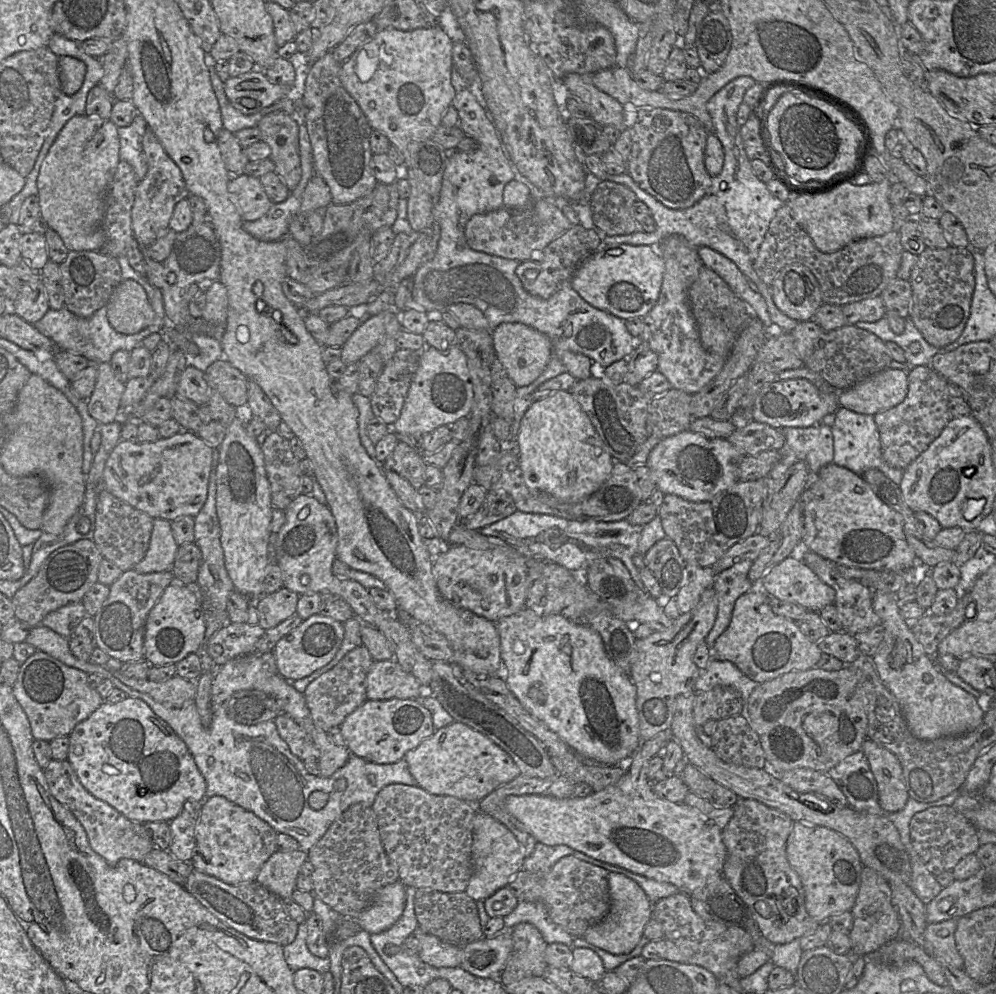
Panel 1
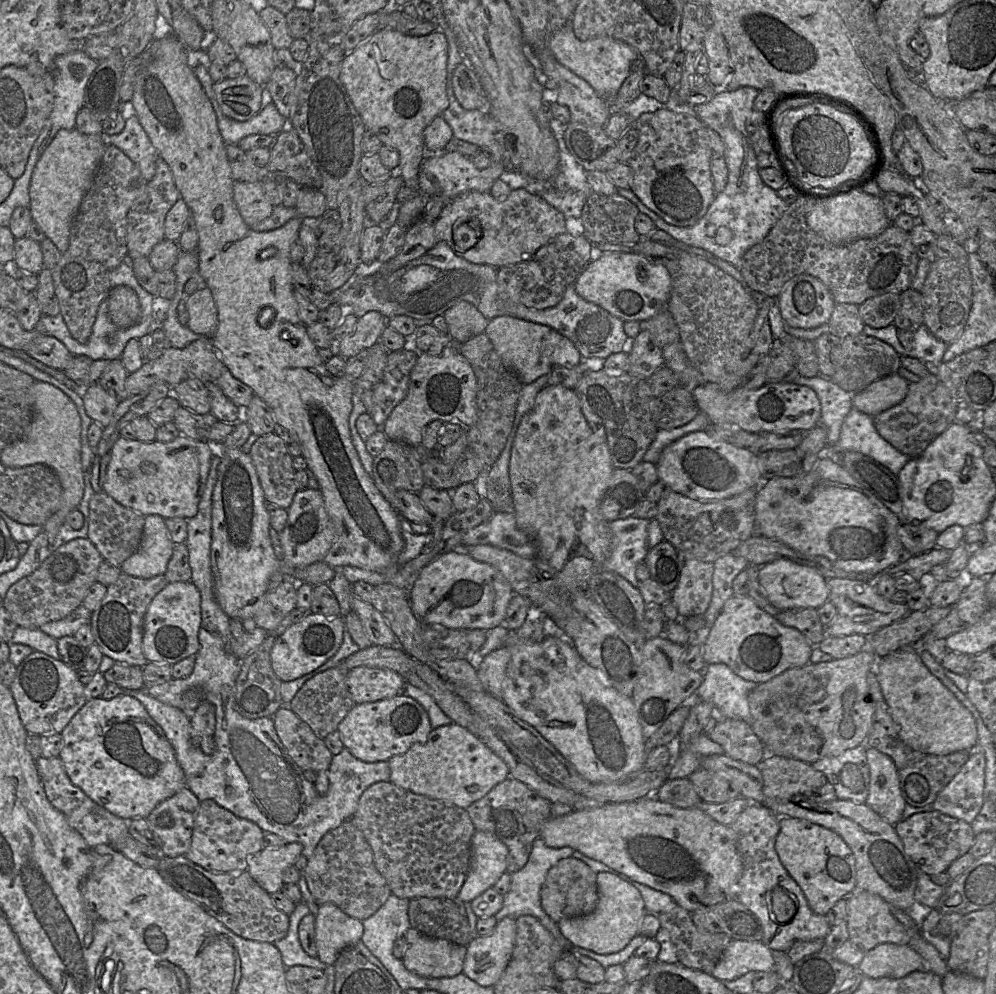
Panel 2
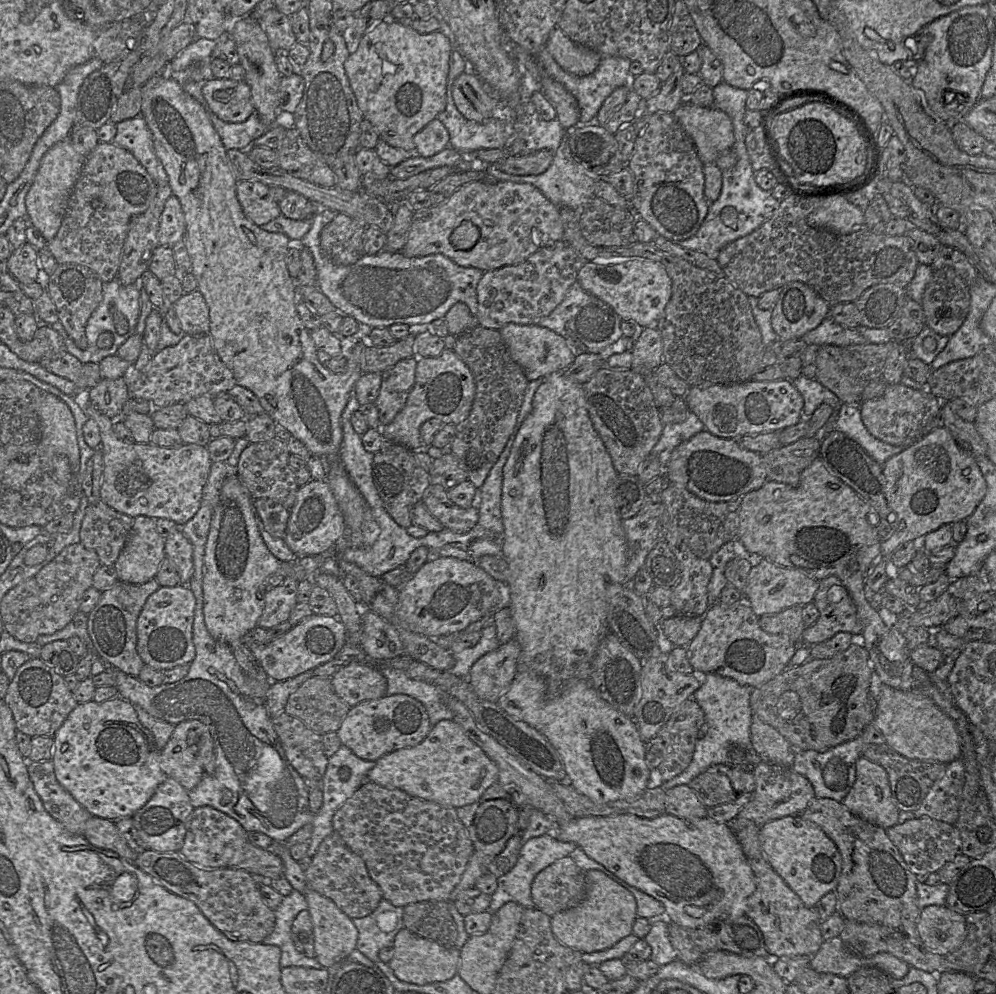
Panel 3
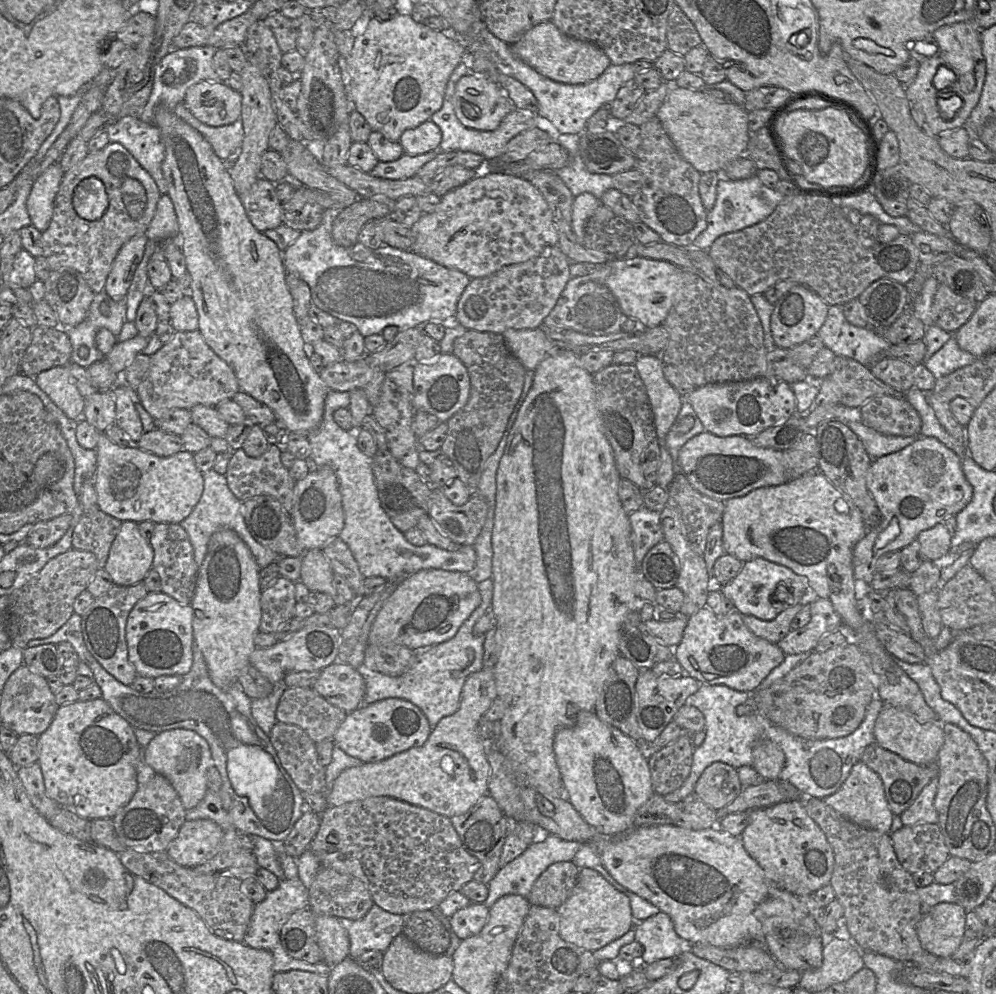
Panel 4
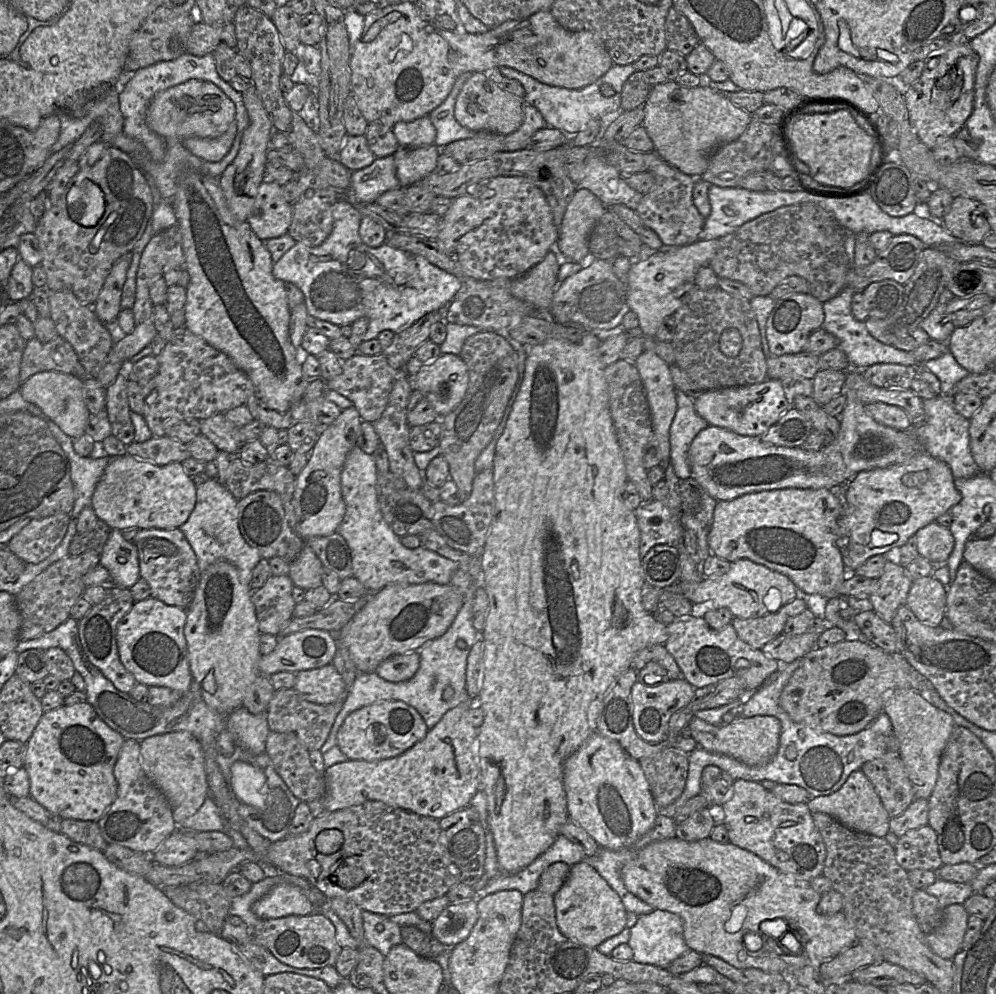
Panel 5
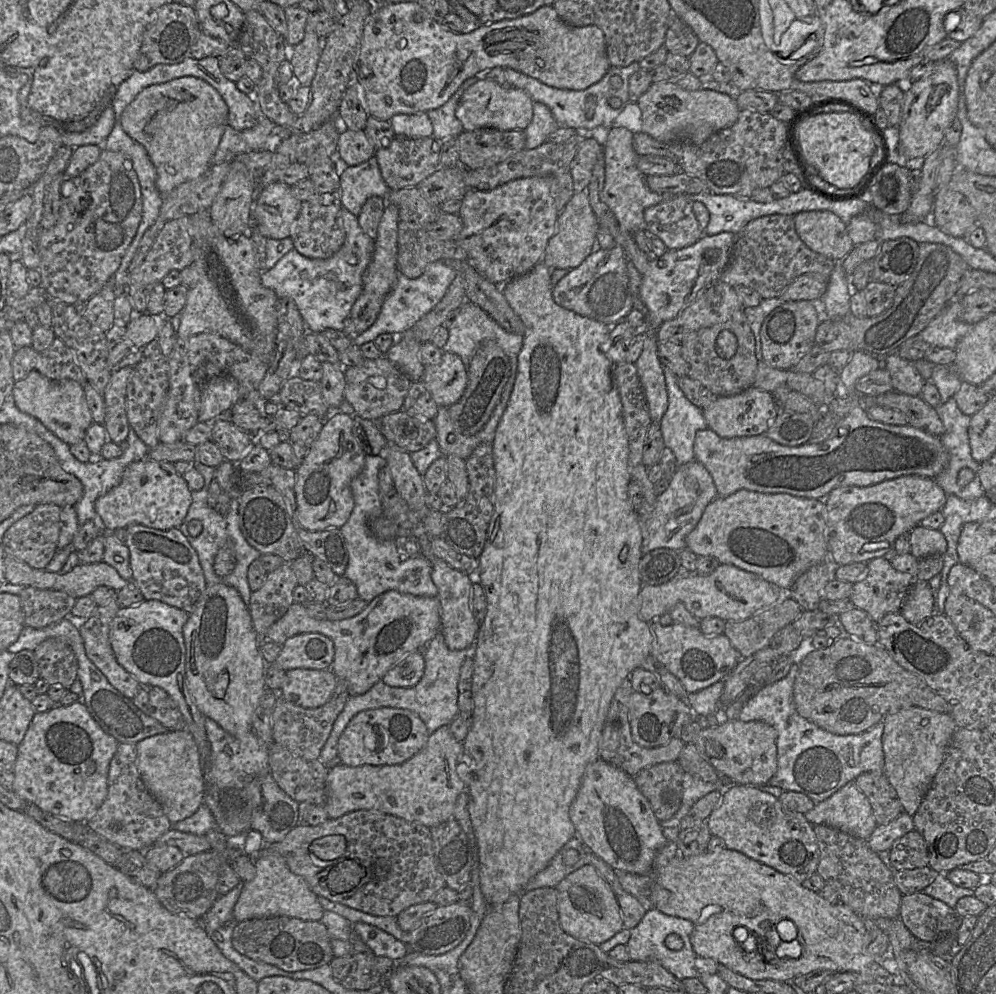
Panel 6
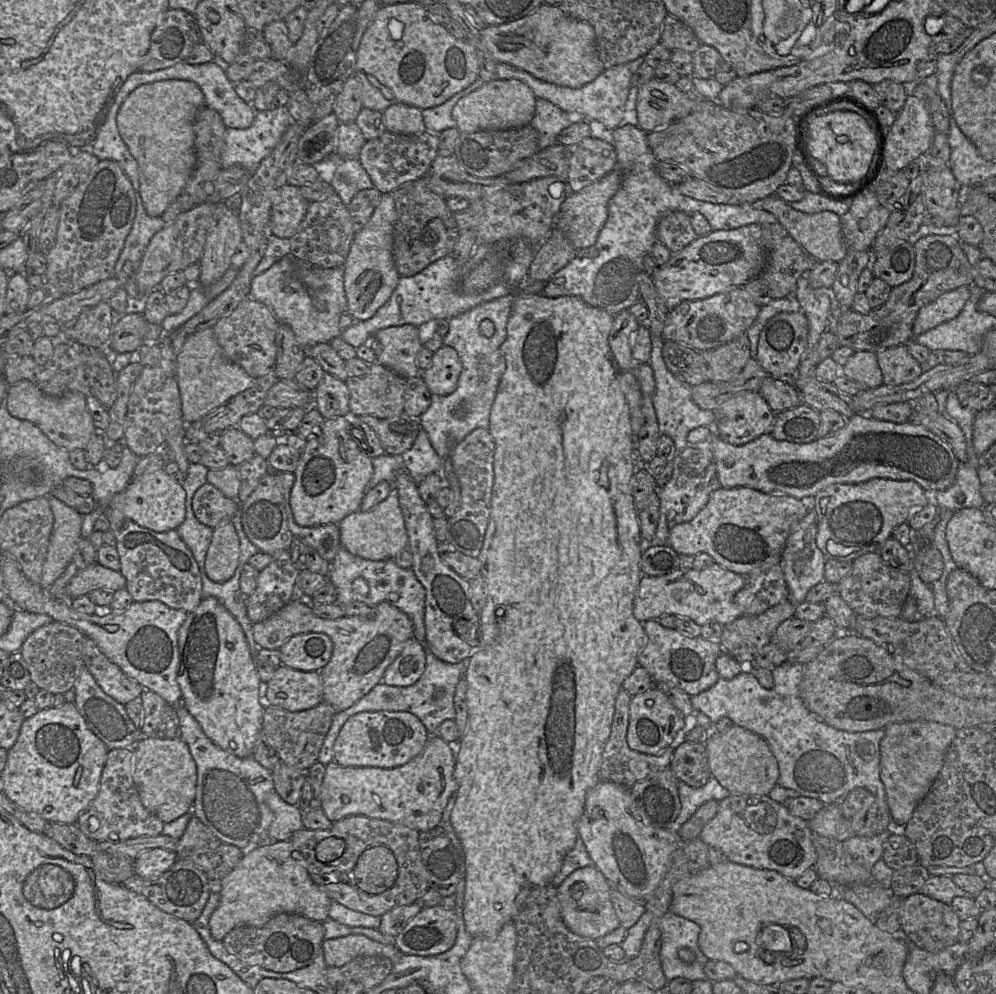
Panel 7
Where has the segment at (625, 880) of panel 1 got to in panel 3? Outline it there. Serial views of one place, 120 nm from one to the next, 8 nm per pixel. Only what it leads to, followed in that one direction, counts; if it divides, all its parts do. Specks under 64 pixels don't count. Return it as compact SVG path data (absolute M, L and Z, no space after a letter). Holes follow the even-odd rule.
M598 870L585 874L586 897L577 906L551 917L552 932L564 945L582 953L602 951L613 947L632 934L637 918L637 903L631 892Z

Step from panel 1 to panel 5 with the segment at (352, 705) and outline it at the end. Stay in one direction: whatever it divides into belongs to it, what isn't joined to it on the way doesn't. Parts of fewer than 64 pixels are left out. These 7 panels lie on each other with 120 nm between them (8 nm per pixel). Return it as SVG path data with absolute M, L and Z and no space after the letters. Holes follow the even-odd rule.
M294 689L277 690L267 708L267 721L271 732L297 735L300 742L311 752L320 750L328 738L335 719L345 703L346 697L328 704L315 704L302 699Z

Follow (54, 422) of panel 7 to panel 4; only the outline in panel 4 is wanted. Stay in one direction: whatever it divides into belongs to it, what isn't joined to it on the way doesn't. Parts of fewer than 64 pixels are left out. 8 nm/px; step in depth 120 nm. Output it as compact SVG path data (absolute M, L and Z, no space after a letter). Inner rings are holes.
M67 366L41 372L35 377L35 382L68 418L78 423L84 420L85 398L80 394Z

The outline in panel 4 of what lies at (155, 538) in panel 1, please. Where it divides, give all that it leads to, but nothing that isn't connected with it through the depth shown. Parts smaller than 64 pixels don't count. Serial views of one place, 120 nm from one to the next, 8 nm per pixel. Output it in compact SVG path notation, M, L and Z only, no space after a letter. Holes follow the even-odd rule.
M124 521L111 545L109 556L103 569L109 573L115 585L131 586L144 580L147 573L152 569L153 558L153 548L149 540L141 535L138 523Z

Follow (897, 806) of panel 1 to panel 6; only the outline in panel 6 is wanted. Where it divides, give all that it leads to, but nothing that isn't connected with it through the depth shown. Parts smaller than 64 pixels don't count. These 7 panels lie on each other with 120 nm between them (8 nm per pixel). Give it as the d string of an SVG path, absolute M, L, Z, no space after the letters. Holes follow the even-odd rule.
M854 781L844 785L826 800L816 803L804 815L813 825L828 825L866 840L878 826L869 800Z

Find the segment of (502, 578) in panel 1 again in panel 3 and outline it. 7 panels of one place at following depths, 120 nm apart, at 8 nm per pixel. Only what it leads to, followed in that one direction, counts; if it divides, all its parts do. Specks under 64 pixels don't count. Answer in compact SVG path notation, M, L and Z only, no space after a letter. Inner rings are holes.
M439 557L425 562L412 578L399 589L396 616L413 632L430 638L464 630L470 623L488 613L495 613L499 603L500 583L471 561Z

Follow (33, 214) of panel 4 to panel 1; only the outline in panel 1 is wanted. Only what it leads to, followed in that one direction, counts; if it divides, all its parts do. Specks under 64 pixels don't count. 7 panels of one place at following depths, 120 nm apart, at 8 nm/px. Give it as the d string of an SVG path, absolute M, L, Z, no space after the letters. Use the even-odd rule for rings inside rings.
M75 115L66 122L48 150L37 177L40 216L61 237L69 251L100 250L105 244L102 220L106 196L119 163L118 127L97 115Z

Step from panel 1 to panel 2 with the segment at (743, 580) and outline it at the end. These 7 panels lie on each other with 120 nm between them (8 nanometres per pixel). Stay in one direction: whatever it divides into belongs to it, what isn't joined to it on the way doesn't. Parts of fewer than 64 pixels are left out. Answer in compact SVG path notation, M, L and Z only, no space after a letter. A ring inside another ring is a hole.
M730 552L715 560L713 565L713 591L709 606L703 615L705 625L696 632L689 632L688 645L702 644L704 642L709 629L712 627L725 602L734 596L732 589L733 580L750 564L746 559L735 556Z

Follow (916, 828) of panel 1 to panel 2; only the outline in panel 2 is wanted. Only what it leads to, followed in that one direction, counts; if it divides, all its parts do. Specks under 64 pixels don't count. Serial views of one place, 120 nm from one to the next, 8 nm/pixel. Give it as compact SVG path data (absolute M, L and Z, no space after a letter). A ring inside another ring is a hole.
M938 811L914 814L894 828L917 869L929 876L945 872L953 861L969 852L975 838L969 823Z

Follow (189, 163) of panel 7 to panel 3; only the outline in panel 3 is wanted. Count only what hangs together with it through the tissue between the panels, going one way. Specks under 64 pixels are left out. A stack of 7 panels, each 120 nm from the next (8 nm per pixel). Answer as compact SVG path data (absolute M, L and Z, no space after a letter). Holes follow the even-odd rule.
M214 78L202 87L202 94L211 111L224 122L244 122L255 111L245 81Z

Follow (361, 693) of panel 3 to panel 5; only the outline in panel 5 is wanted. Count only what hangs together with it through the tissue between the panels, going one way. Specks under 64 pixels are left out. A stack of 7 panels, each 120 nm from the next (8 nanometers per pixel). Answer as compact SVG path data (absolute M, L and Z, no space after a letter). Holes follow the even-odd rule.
M333 664L296 673L293 689L298 695L315 704L328 705L347 697L348 689Z

